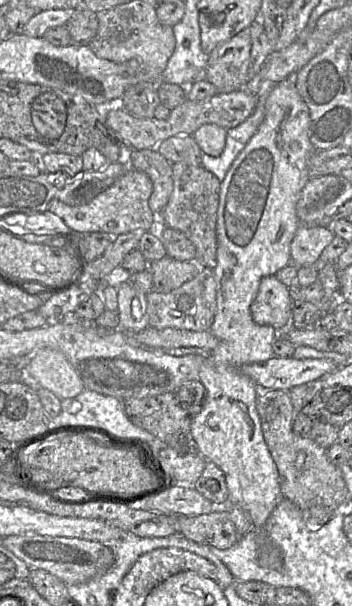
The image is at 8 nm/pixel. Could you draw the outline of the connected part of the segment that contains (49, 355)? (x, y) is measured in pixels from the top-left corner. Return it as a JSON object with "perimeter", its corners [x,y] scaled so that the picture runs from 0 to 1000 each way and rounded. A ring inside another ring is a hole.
{"perimeter":[[[142,574],[105,578],[88,586],[68,609],[68,629],[48,630],[65,630],[99,645],[128,640],[170,660],[210,657],[241,642],[185,586]]]}

